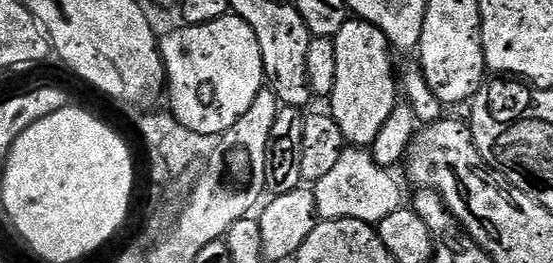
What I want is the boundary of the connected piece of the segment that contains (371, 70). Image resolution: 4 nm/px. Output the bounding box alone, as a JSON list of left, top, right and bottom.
[330,16,398,147]

